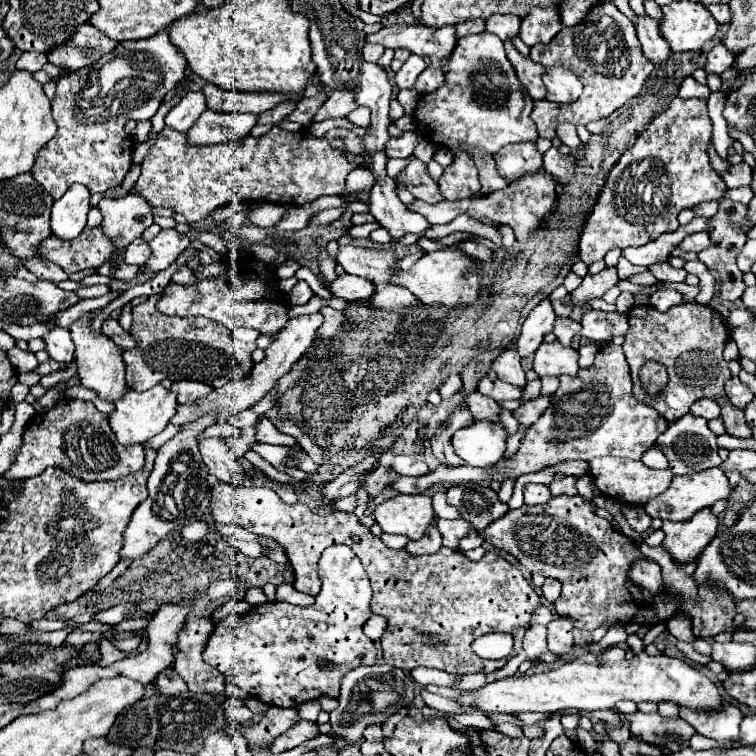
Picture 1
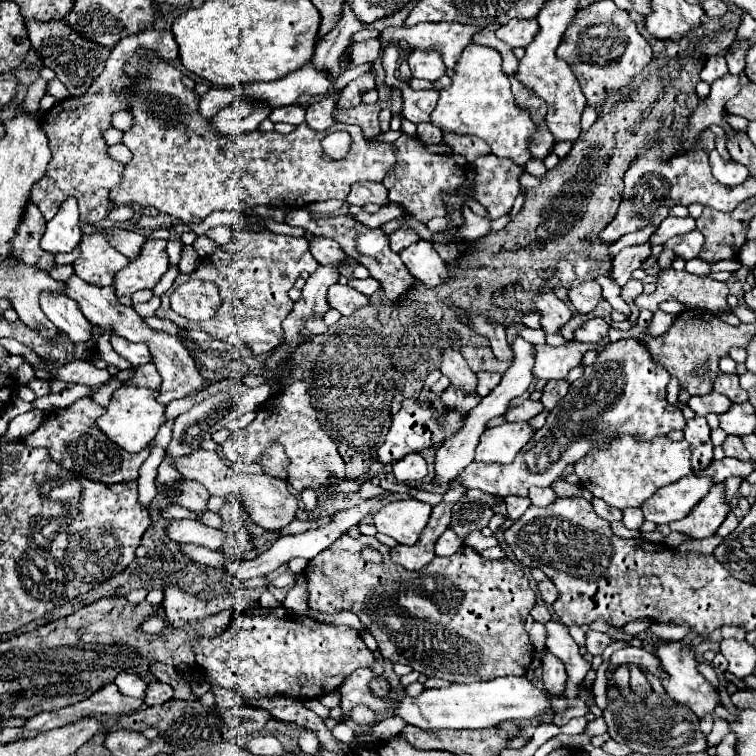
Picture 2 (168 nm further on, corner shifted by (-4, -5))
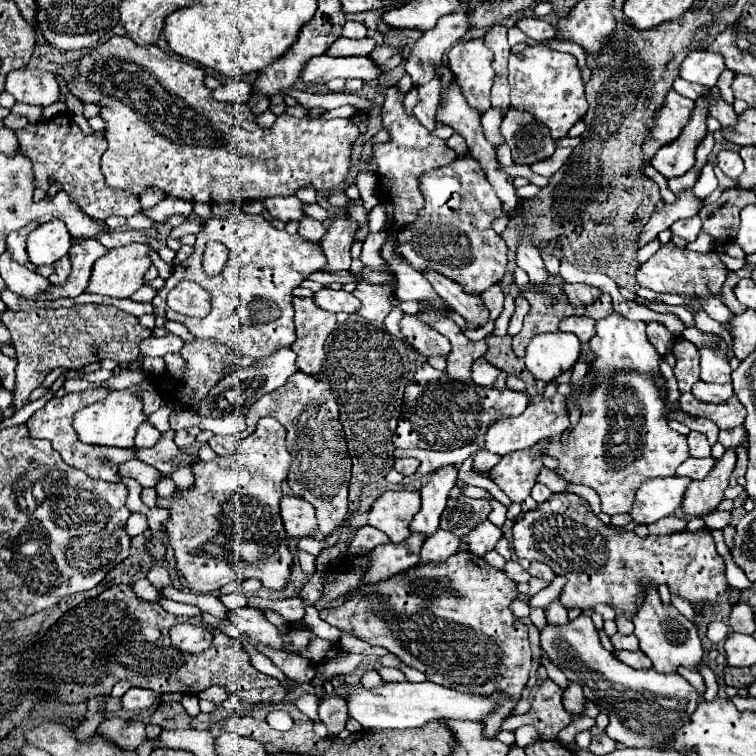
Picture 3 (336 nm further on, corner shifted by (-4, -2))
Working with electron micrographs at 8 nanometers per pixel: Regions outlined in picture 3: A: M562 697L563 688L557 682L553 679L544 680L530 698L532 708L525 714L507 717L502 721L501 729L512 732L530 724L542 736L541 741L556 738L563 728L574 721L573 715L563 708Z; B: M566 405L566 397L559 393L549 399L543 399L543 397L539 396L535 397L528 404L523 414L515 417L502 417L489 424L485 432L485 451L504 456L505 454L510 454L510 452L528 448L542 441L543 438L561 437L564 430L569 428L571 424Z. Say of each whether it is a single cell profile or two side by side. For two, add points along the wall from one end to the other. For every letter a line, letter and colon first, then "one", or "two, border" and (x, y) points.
A: one
B: one

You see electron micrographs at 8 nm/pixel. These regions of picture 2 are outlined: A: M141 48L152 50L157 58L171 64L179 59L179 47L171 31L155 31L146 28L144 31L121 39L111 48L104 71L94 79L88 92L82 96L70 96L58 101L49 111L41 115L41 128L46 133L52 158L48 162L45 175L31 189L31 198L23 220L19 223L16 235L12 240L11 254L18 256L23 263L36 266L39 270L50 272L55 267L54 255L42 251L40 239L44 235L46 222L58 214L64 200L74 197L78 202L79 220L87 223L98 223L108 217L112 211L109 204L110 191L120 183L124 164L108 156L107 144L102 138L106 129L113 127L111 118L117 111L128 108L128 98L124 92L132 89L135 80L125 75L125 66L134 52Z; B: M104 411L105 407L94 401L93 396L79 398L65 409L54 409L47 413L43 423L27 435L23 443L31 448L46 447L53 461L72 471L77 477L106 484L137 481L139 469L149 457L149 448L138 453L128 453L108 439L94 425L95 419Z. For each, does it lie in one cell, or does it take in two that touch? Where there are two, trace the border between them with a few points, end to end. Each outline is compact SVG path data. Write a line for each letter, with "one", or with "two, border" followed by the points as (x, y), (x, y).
A: two, border (29, 202), (37, 208), (47, 221)
B: one

